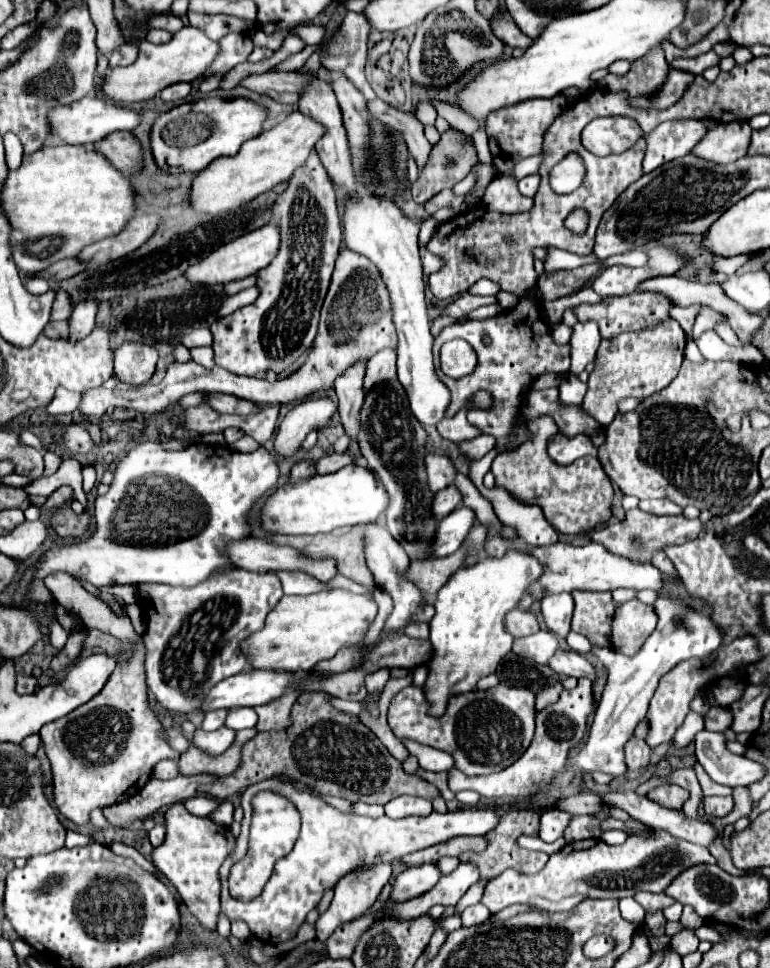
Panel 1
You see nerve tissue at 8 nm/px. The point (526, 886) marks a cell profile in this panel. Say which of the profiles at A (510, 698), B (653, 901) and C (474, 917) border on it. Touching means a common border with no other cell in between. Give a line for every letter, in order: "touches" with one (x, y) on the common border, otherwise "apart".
A: apart
B: touches (648, 891)
C: touches (486, 907)

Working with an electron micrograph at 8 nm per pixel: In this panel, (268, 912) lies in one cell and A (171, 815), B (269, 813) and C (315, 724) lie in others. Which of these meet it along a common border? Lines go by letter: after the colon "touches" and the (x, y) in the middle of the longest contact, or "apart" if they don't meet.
A: touches (219, 875)
B: touches (247, 843)
C: touches (256, 782)

